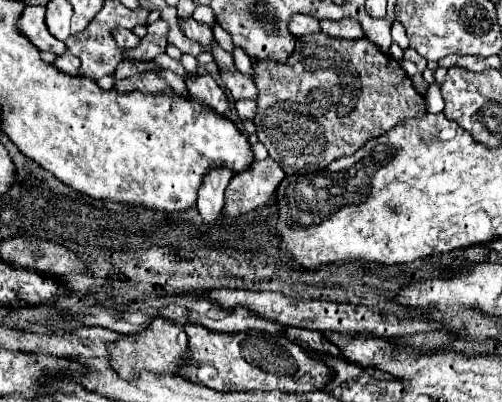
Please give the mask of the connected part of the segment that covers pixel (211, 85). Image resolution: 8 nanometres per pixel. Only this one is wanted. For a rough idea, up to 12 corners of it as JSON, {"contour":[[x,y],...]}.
{"contour":[[209,74],[187,78],[197,100],[217,114],[227,112],[229,98]]}

